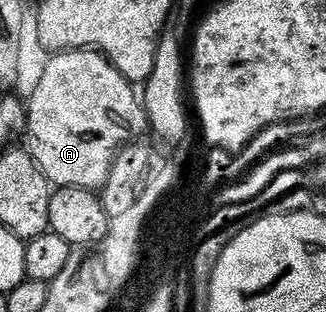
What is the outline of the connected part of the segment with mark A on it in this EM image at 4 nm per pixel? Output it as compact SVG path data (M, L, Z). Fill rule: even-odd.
M71 49L68 51L60 51L51 54L47 58L44 65L43 73L40 76L40 81L36 84L36 89L29 95L26 104L26 143L25 146L37 163L38 168L44 173L44 177L54 187L89 187L98 189L106 182L109 175L110 166L113 164L114 155L117 154L122 147L127 146L131 142L133 135L138 135L143 130L147 130L146 112L142 106L142 101L137 90L133 91L131 80L126 79L121 73L114 68L114 64L97 49Z

